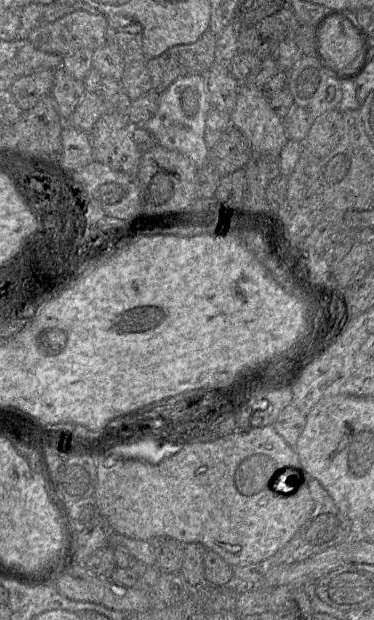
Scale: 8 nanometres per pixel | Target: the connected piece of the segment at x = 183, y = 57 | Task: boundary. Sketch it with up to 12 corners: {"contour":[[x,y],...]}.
{"contour":[[207,30],[146,64],[161,94],[179,78],[207,75],[216,38]]}

